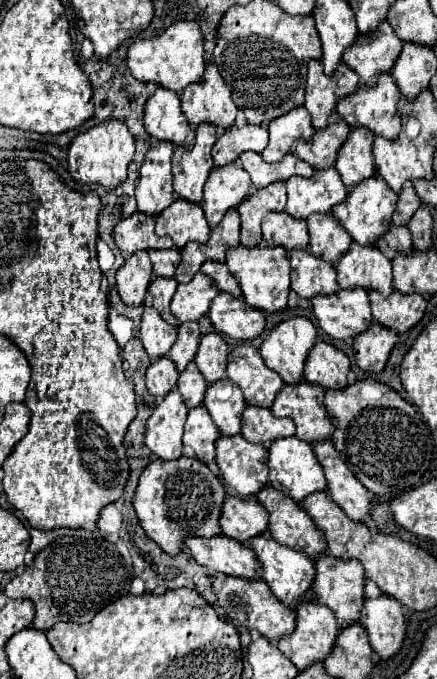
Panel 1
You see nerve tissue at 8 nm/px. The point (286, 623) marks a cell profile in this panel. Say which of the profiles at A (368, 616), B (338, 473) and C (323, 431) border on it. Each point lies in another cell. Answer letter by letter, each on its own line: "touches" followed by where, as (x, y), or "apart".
A: apart
B: apart
C: apart

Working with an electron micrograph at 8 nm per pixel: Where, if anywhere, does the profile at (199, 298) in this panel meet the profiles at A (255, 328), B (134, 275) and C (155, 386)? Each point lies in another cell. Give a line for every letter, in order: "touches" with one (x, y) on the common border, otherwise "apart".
A: touches (211, 302)
B: apart
C: apart

